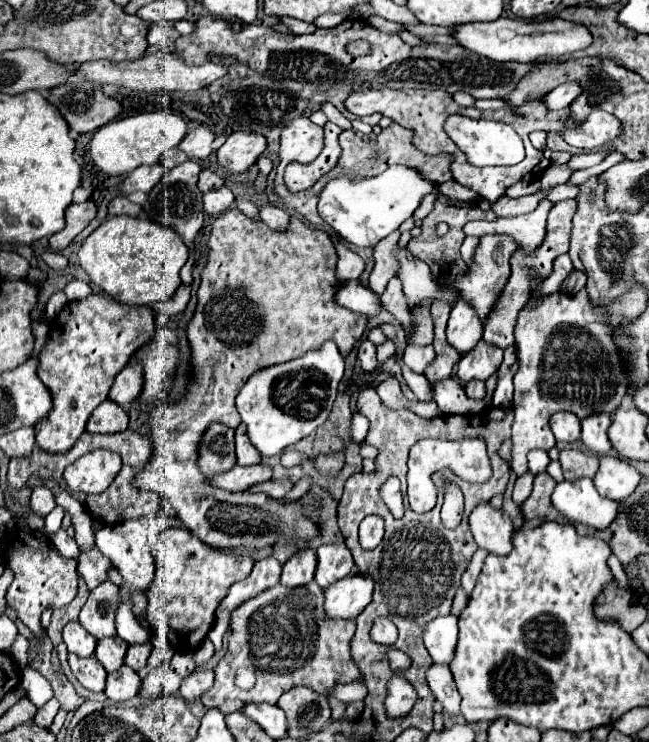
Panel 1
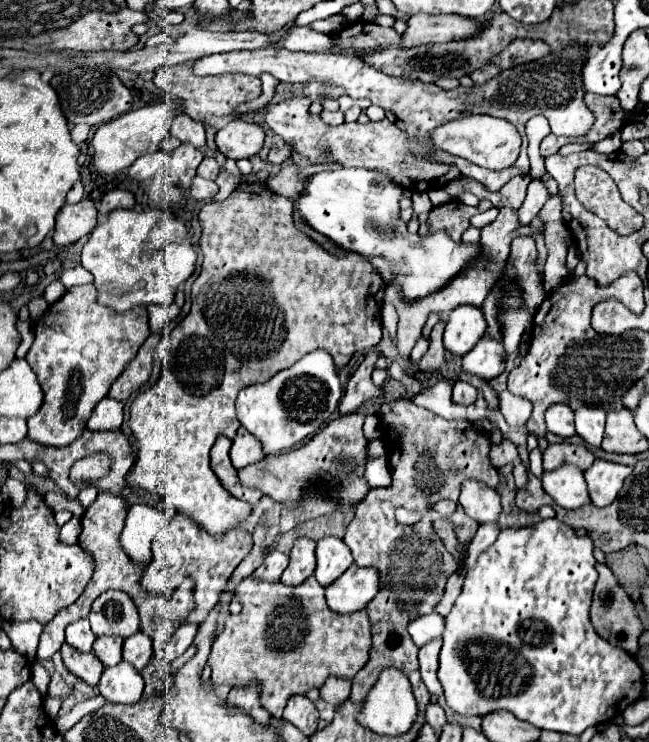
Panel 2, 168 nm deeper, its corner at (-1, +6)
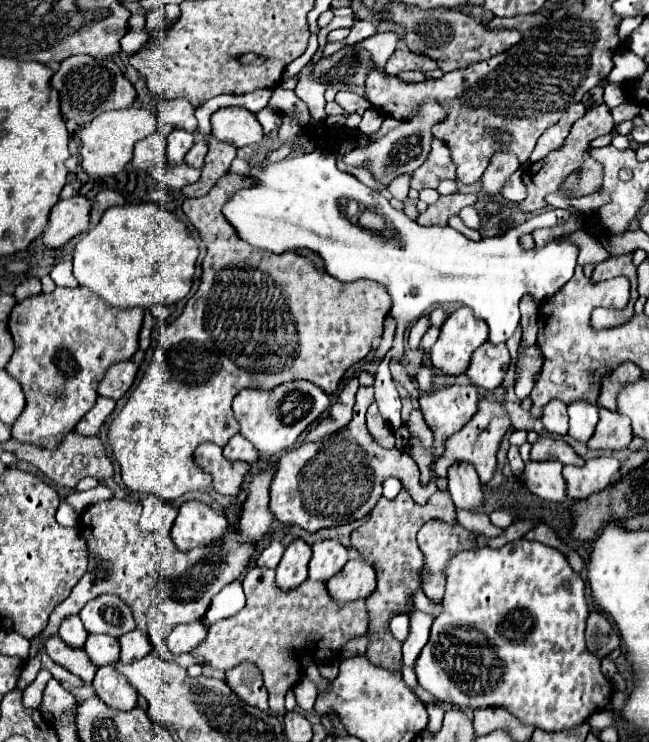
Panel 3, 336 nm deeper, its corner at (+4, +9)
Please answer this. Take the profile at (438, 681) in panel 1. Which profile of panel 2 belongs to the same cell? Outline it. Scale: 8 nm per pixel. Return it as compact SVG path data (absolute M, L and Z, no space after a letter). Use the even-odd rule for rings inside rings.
M436 638L436 640L424 644L424 646L418 650L418 662L420 662L422 682L426 684L428 692L434 694L434 696L442 696L442 694L444 694L442 688L440 688L440 682L436 680L436 660L438 660L440 646L442 646L442 640Z

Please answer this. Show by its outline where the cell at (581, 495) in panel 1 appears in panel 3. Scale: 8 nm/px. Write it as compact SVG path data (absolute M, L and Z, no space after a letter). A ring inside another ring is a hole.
M529 461L525 465L523 483L545 501L567 501L567 481L563 481L563 465L559 461Z

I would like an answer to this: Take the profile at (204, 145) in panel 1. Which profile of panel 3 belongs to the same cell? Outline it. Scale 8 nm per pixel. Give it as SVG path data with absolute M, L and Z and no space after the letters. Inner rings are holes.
M161 99L157 105L157 115L161 123L167 123L173 129L183 129L189 133L197 129L195 109L187 105L185 99Z

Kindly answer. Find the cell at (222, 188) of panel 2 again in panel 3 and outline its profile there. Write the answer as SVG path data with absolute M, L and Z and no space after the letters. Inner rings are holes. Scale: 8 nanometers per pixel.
M211 139L209 153L207 153L205 165L201 169L201 179L193 185L183 187L183 195L185 197L203 197L203 195L207 195L213 189L215 181L219 181L219 177L223 177L229 171L231 161L235 159L235 155L237 155L237 149L233 145Z

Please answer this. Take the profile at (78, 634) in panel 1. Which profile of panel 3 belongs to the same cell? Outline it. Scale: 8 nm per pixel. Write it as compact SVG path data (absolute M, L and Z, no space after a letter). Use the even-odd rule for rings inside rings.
M69 615L63 619L63 623L59 627L59 637L71 647L83 647L85 645L87 631L83 629L79 615Z

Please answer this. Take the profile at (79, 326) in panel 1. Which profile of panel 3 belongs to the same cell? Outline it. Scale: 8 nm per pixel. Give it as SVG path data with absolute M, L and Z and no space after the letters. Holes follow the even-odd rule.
M81 285L75 289L57 287L49 295L39 293L17 303L7 323L15 341L15 353L5 369L23 385L27 407L13 423L13 439L55 449L63 437L75 429L77 421L95 405L99 397L97 387L105 369L119 361L127 361L127 357L133 357L139 351L141 321L143 309L115 309Z

